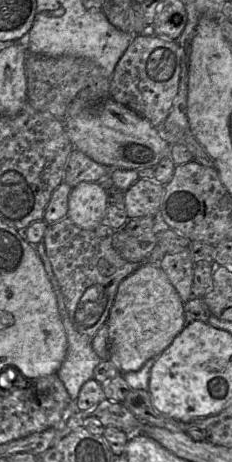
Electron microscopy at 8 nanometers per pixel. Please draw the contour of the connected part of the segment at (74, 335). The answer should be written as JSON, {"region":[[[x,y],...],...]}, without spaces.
{"region":[[[44,242],[33,245],[39,255],[56,296],[59,315],[67,337],[66,357],[57,374],[73,400],[78,398],[81,387],[94,377],[95,367],[101,358],[92,347],[92,338],[79,333],[73,326],[65,305],[64,295],[52,270]]]}

